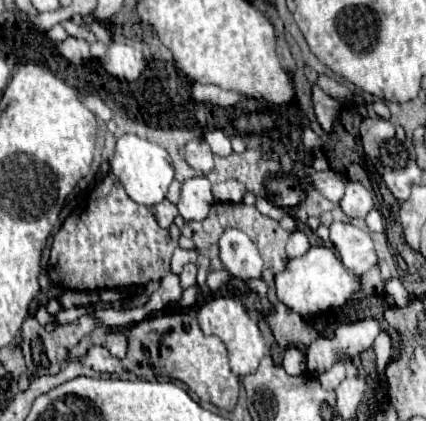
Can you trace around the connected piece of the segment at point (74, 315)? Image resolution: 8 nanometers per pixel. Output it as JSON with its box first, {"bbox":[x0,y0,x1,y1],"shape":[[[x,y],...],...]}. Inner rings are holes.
{"bbox":[56,307,86,323],"shape":[[[72,307],[72,309],[66,309],[66,311],[60,311],[58,315],[56,315],[56,323],[70,323],[70,321],[74,321],[74,319],[78,319],[80,315],[84,315],[86,313],[86,309],[84,307]]]}

